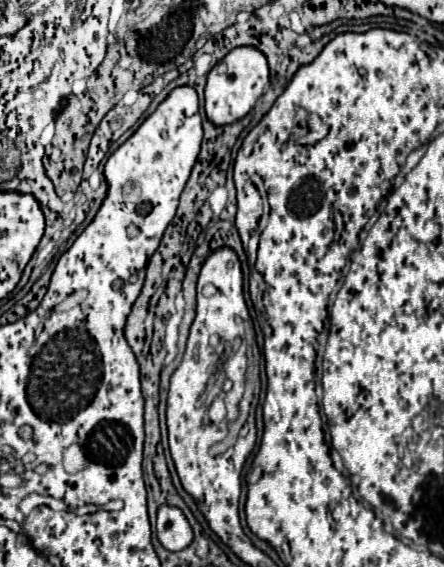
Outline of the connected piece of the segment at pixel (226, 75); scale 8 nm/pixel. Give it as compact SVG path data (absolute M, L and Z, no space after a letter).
M254 45L234 47L208 73L206 99L204 99L204 109L206 109L208 119L214 125L226 125L226 123L234 123L236 119L244 117L264 93L268 81L270 81L270 69L268 69L266 55Z

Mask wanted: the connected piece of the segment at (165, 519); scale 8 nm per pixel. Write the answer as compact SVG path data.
M160 507L158 509L158 541L164 545L176 545L174 549L184 549L192 541L192 527L184 513L176 507Z

